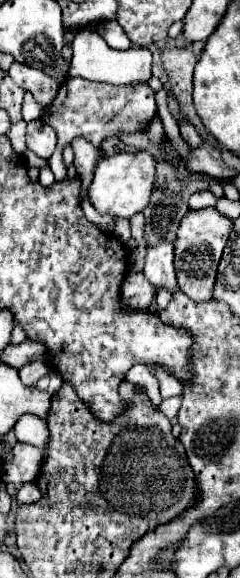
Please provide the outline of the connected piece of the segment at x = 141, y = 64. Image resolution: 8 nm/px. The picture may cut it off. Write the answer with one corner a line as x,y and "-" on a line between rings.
81,29
75,33
71,41
73,59
71,59
71,77
83,77
87,81
103,81
111,85
125,85
125,83
147,83
151,77
151,51
143,47
131,47
127,51
111,49
97,31

